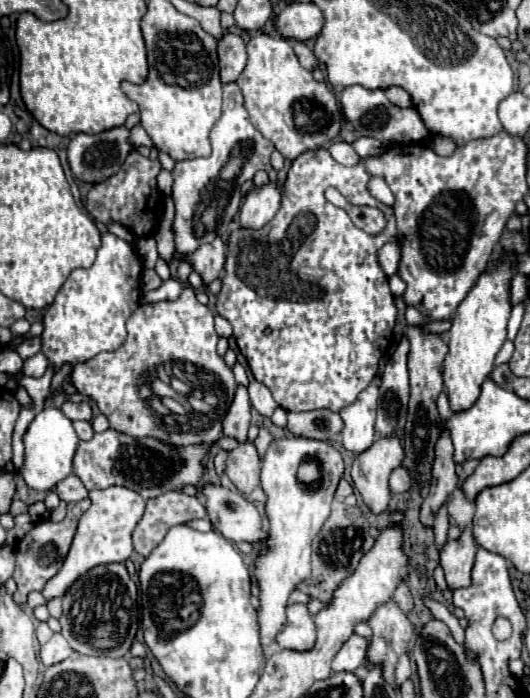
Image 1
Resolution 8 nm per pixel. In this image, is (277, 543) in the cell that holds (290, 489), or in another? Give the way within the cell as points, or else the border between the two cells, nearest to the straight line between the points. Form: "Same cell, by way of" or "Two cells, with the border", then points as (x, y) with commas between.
Same cell, by way of (284, 539)

